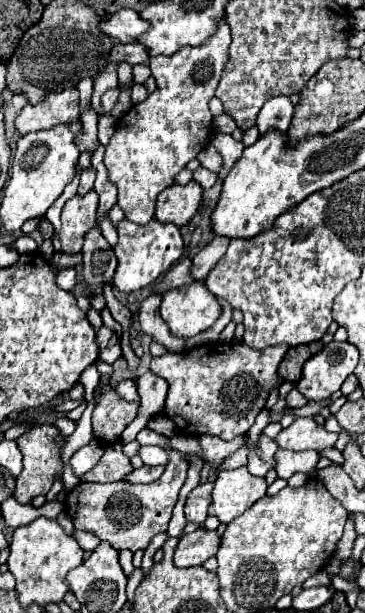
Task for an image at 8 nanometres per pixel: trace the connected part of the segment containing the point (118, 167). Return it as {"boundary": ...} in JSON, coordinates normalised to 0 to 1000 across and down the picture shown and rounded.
{"boundary":[[[608,31],[570,70],[493,80],[471,93],[438,90],[411,96],[427,148],[411,152],[395,168],[367,171],[318,201],[318,217],[285,253],[296,289],[323,305],[323,334],[351,361],[378,367],[416,361],[433,315],[466,305],[477,285],[570,237],[586,214],[570,165],[586,158],[608,113],[625,100],[625,73],[630,44]]]}

